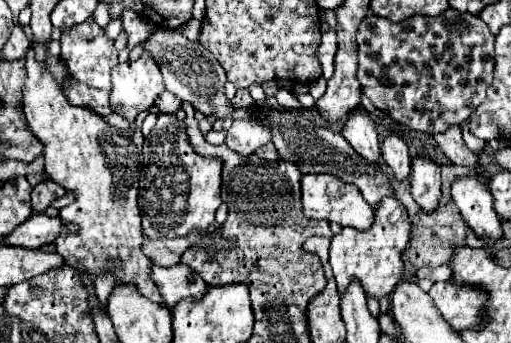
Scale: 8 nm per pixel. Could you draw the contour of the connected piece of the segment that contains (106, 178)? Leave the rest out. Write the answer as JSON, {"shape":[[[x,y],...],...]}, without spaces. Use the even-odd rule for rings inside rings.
{"shape":[[[32,51],[26,53],[26,71],[24,111],[32,133],[44,143],[46,173],[74,195],[74,203],[62,207],[58,213],[66,223],[56,239],[56,253],[60,253],[72,267],[86,269],[92,277],[110,269],[118,277],[118,283],[136,283],[142,295],[160,303],[160,293],[150,279],[152,263],[140,251],[144,237],[136,195],[138,177],[142,173],[142,131],[110,127],[102,117],[88,109],[72,107],[60,85],[48,73],[46,63],[36,63]],[[68,223],[78,227],[76,235]]]}

